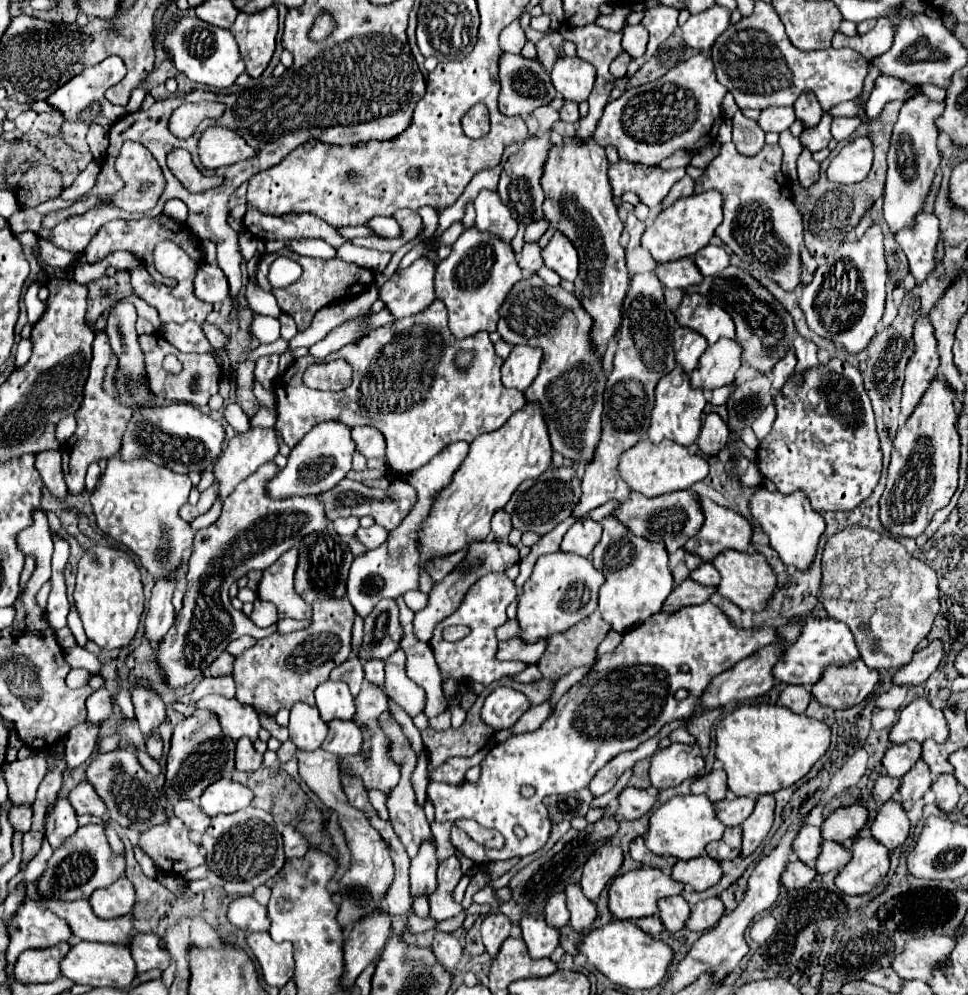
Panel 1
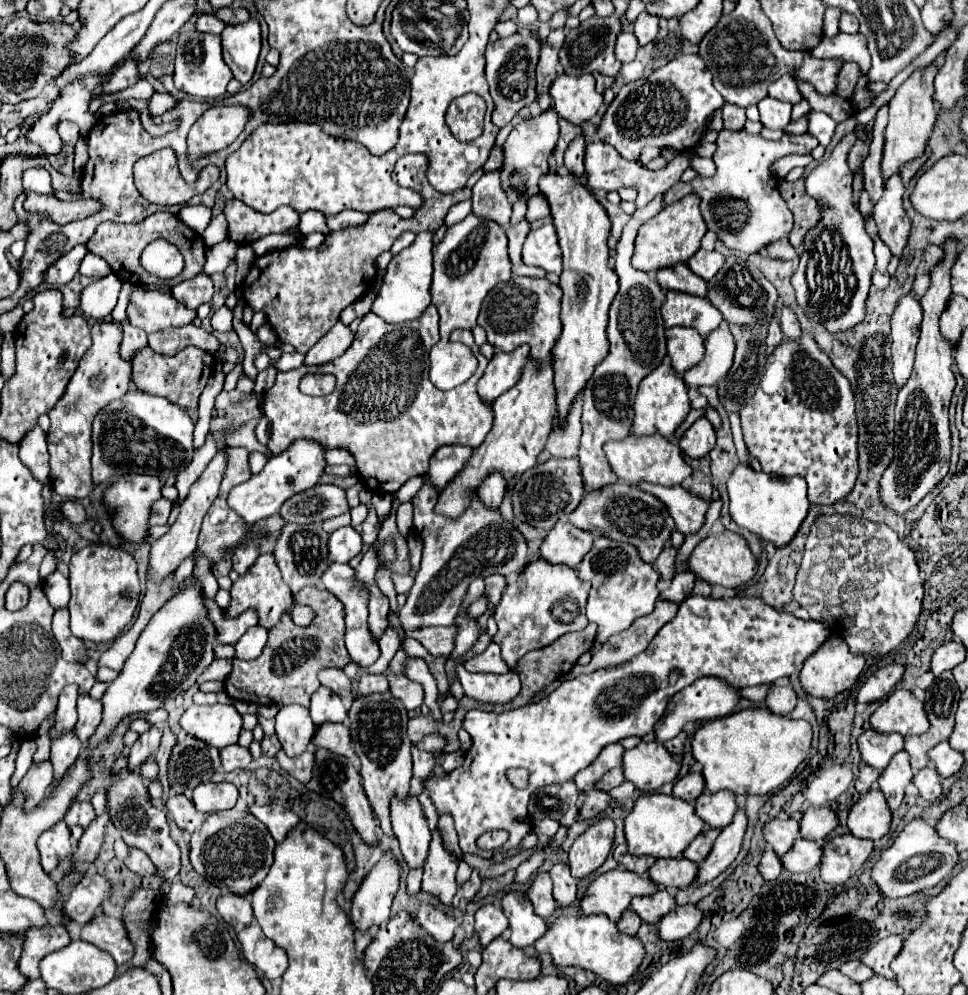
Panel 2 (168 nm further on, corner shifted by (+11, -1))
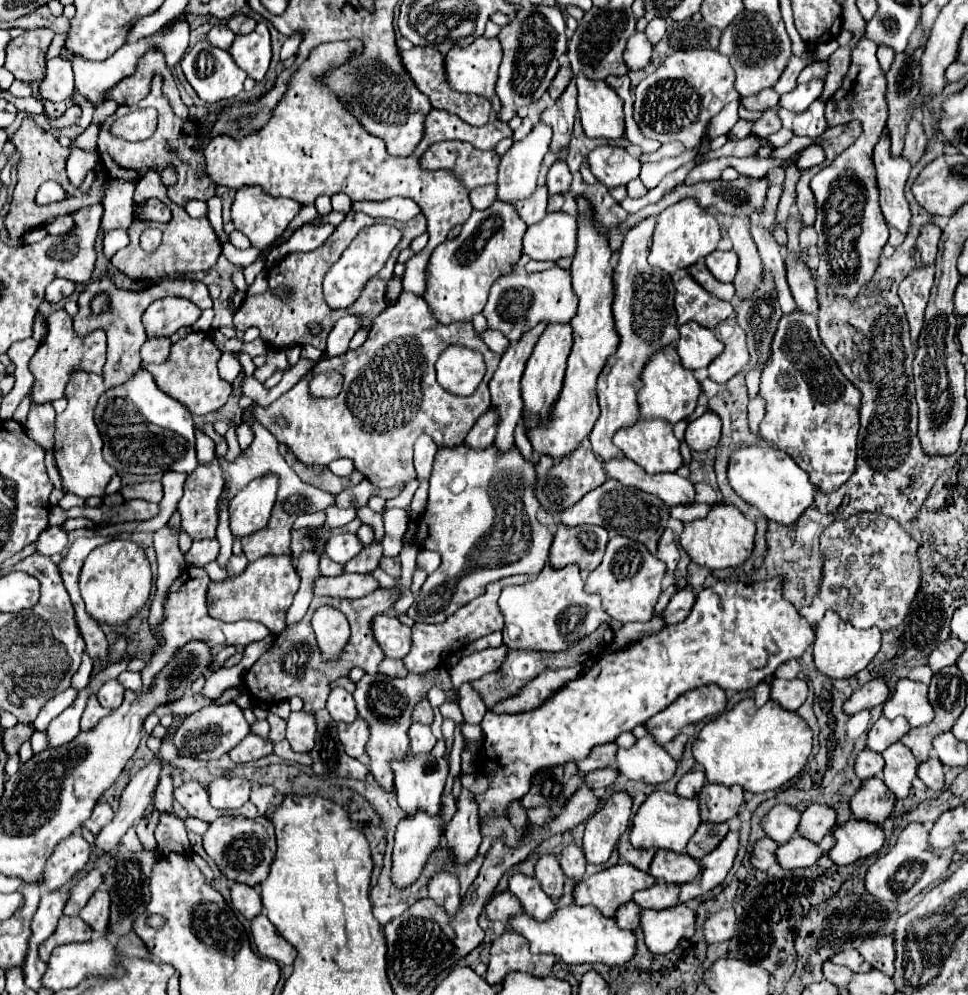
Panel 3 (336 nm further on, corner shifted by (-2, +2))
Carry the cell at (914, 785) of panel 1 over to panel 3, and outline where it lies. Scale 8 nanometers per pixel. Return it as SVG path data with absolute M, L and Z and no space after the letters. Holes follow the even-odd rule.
M895 743L883 753L885 759L885 771L883 781L887 787L895 793L897 799L905 799L911 791L911 783L917 777L917 759L911 755L911 749L907 749L903 743Z

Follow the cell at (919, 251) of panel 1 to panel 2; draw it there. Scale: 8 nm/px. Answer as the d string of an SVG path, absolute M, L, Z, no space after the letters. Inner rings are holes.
M894 174L886 180L884 194L874 204L874 220L878 226L878 234L894 256L902 254L902 248L906 246L910 234L910 220L902 208L902 194L902 178Z

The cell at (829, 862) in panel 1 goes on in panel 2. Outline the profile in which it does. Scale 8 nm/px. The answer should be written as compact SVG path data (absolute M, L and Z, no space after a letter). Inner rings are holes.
M798 838L794 842L794 848L790 848L790 852L786 852L786 856L782 856L780 860L782 868L788 872L808 872L820 864L822 848L816 842Z

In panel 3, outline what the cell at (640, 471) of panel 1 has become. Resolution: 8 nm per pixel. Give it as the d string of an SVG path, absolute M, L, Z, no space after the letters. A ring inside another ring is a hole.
M639 421L631 427L619 429L613 437L613 443L625 453L627 459L641 465L647 473L677 471L685 463L679 453L679 439L673 435L673 427L667 425L665 421Z

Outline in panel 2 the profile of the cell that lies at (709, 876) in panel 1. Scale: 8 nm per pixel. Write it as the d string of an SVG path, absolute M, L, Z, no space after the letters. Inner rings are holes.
M678 856L678 858L658 858L650 868L648 876L658 886L686 888L696 878L696 872L698 866L694 862L686 860L684 856Z

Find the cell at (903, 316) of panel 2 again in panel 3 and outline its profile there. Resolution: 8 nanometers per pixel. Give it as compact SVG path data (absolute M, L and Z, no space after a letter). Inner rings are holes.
M931 265L931 267L921 267L921 269L911 271L899 285L899 297L905 305L905 315L911 329L913 347L917 347L917 339L925 323L923 315L925 315L933 281L935 281L935 267Z

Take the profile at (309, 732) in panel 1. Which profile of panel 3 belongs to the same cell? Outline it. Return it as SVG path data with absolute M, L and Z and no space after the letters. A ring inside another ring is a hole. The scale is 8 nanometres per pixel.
M293 711L287 719L287 741L297 753L307 753L315 747L317 721L307 711Z

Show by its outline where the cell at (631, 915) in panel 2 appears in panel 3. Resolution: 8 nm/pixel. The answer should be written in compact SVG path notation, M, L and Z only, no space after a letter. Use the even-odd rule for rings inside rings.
M629 901L627 905L619 907L619 913L615 915L617 917L617 925L621 929L627 929L627 931L639 929L639 913L641 913L641 907L635 905L635 901Z

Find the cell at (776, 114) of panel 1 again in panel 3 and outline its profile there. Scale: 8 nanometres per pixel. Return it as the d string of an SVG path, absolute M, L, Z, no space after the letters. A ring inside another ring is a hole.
M811 81L805 85L797 85L795 91L781 95L779 105L793 113L803 113L815 99L819 99L823 91L823 81Z

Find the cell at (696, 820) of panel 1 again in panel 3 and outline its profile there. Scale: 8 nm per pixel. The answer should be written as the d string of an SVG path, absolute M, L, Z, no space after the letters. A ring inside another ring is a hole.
M653 791L637 811L629 839L633 847L643 847L643 849L653 847L653 849L669 849L675 853L683 853L699 825L701 825L701 813L699 813L699 803L695 799L683 799L665 791Z

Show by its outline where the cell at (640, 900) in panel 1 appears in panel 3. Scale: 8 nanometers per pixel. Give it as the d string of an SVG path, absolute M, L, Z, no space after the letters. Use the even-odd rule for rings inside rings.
M623 863L585 877L575 885L573 895L577 905L595 905L603 915L615 917L617 909L631 901L635 891L649 889L651 885L655 885L655 879L649 873Z

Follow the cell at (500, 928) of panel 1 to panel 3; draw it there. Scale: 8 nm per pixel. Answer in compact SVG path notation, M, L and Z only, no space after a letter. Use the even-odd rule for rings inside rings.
M505 891L505 893L491 897L485 911L491 921L501 921L505 927L509 927L511 919L521 911L521 903L511 891Z

